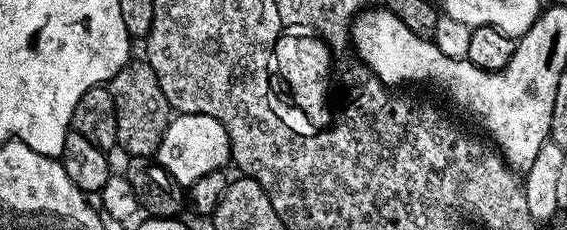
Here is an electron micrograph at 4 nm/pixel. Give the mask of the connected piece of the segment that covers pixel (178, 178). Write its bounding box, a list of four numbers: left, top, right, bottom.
[156,113,231,187]

